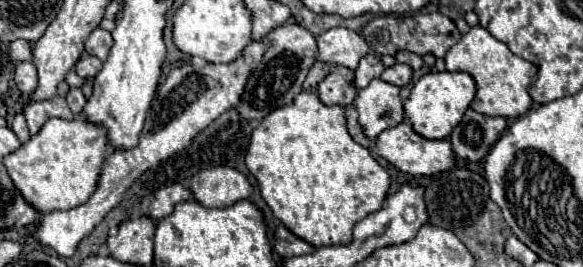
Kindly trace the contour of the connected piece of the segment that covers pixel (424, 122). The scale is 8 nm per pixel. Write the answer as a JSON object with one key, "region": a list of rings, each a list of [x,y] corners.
{"region":[[[435,71],[423,75],[411,89],[409,99],[405,101],[405,115],[409,117],[413,129],[427,139],[445,139],[453,131],[453,127],[461,121],[463,113],[469,109],[475,97],[475,81],[469,73],[457,71]]]}

